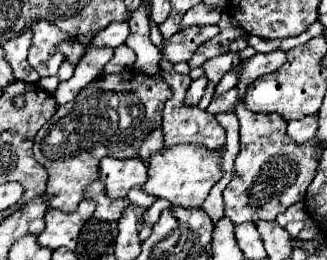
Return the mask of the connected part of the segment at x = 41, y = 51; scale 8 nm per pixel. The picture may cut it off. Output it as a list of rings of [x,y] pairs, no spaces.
[[[39,19],[31,25],[33,31],[33,43],[29,49],[29,65],[41,75],[57,75],[59,65],[65,61],[61,59],[61,53],[55,49],[55,43],[61,39],[69,39],[57,25]]]

